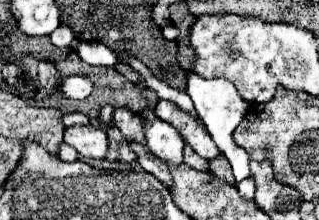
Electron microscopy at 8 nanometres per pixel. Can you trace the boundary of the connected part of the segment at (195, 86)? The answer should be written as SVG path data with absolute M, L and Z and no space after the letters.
M196 73L188 75L188 89L186 89L186 93L194 101L194 107L196 107L198 115L200 115L202 123L206 125L210 137L214 139L218 149L224 153L224 157L230 161L236 183L240 183L242 179L250 177L250 167L248 167L250 159L248 159L246 151L242 147L238 147L234 143L234 139L232 139L234 129L238 127L238 123L244 119L244 115L248 111L248 101L244 101L240 97L240 93L234 89L234 85L230 81L226 81L226 79L210 79L210 81L206 81L206 79L198 77Z

